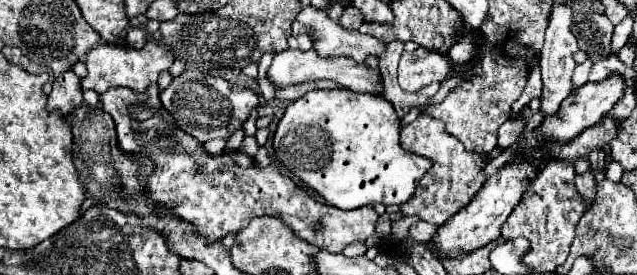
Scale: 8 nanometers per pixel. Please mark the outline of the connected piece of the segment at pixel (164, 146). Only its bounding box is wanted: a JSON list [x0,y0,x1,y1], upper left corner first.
[100,85,378,253]

